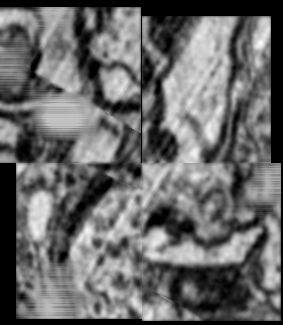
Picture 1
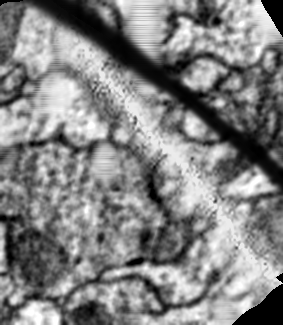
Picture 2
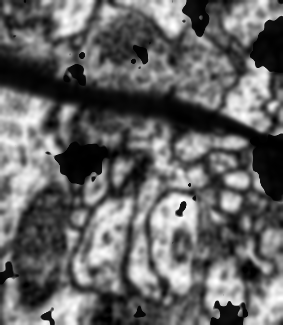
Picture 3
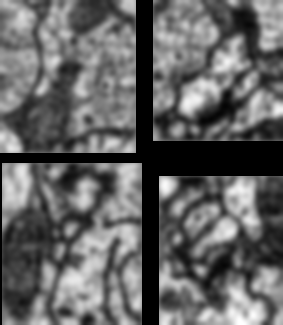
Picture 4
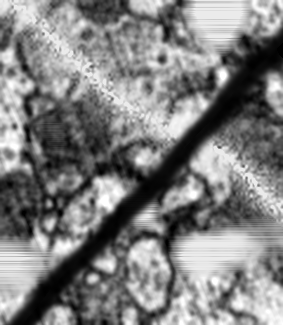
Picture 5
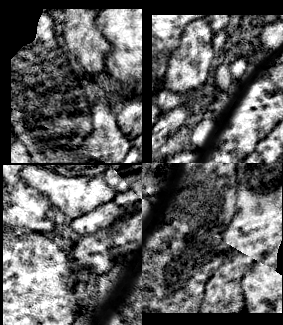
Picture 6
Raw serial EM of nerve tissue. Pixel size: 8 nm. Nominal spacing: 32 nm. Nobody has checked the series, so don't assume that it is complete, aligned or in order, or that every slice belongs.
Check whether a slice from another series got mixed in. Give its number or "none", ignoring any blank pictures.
1

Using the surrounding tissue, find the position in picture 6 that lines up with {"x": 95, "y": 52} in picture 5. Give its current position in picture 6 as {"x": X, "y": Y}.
{"x": 161, "y": 280}

